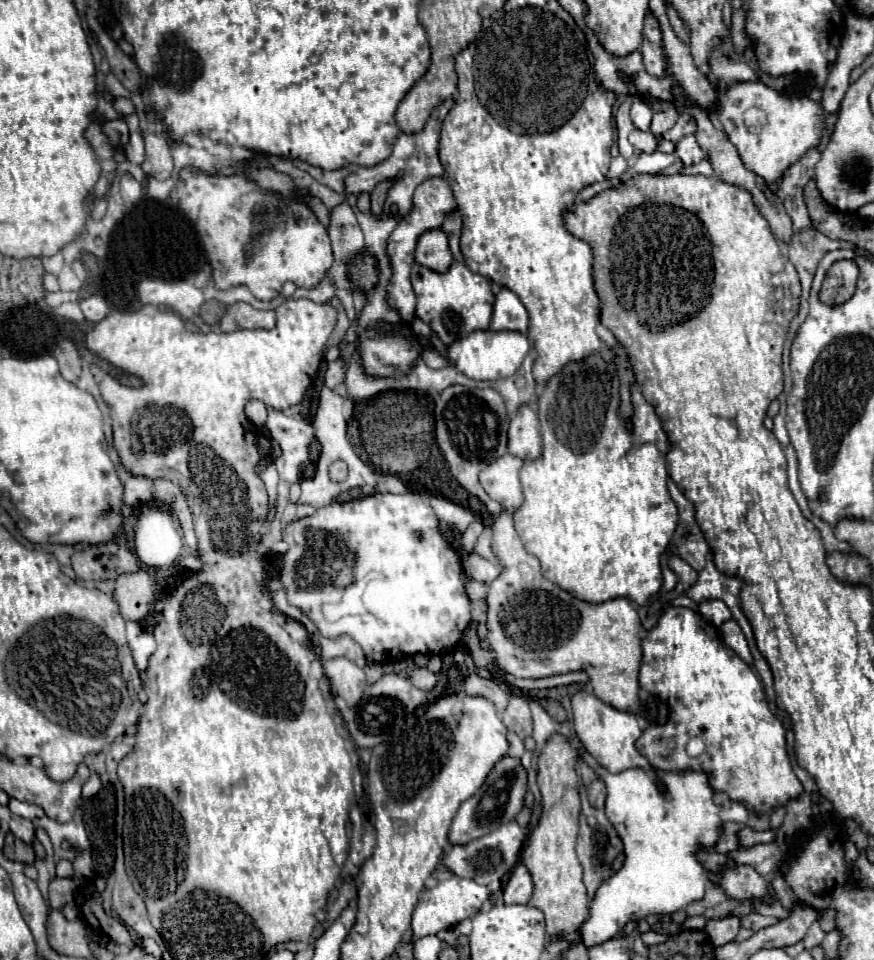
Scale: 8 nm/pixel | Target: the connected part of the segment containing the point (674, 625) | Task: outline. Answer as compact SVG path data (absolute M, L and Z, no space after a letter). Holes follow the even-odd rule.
M670 607L656 627L648 631L642 641L642 665L640 665L640 689L660 697L668 703L670 715L666 723L653 723L636 739L636 749L658 771L702 771L708 775L708 783L714 791L726 793L732 801L742 803L754 815L772 813L776 807L804 793L802 783L794 775L786 755L786 731L782 723L768 709L762 683L730 647L724 645L720 631L706 621L700 613L686 607ZM690 737L700 737L706 745L704 753L690 757L686 743Z

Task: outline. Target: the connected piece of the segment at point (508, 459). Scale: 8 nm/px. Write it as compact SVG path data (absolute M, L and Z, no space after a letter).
M506 453L504 457L500 457L496 463L488 465L482 473L480 473L480 483L484 487L484 491L502 503L502 507L510 513L514 513L522 501L522 485L520 485L520 469L522 469L524 461L520 457L514 457L510 453Z

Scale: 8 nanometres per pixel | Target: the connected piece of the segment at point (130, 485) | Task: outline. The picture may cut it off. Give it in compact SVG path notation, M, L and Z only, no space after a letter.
M130 477L124 483L124 503L126 505L146 505L154 501L154 485L146 477Z

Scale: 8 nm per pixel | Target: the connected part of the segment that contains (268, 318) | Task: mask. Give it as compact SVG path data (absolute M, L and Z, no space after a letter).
M242 301L230 305L224 317L220 319L220 329L226 333L238 329L272 329L274 325L276 325L274 311L260 311Z

